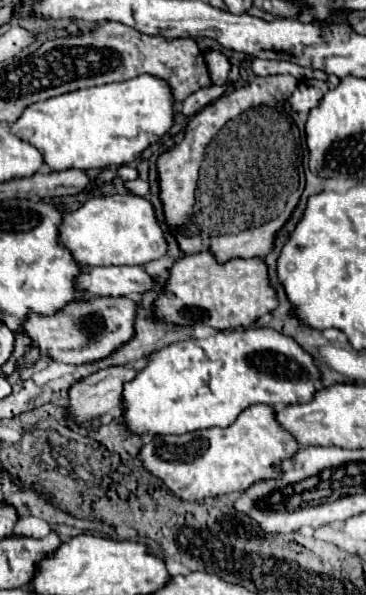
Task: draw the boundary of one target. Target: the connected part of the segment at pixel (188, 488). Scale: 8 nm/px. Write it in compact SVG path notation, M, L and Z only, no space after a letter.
M251 405L241 415L237 417L235 423L229 427L209 427L209 429L199 429L193 433L183 433L183 435L155 435L153 441L145 443L141 451L137 453L137 459L149 471L153 477L161 479L173 495L185 501L199 501L205 497L217 497L223 493L237 493L247 489L259 479L273 479L279 473L273 471L273 465L291 457L297 453L299 445L293 439L291 433L287 433L277 421L275 421L275 409L269 405Z

